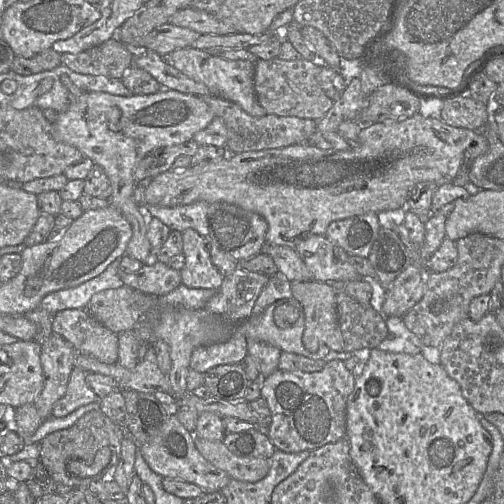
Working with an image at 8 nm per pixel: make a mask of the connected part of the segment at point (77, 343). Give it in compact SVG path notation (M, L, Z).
M85 308L69 309L57 313L52 318L53 333L63 337L79 354L92 356L107 364L118 361L118 336L119 334L108 329Z

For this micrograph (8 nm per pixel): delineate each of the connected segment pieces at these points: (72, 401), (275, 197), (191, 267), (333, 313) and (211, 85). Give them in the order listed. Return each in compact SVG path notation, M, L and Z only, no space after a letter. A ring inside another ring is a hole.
M79 367L72 370L65 395L53 406L53 417L63 418L82 406L99 401L86 381L87 374Z
M420 114L402 121L375 123L368 127L362 127L359 133L358 145L343 151L321 150L311 144L302 143L290 145L283 148L272 148L261 151L249 151L238 154L231 154L220 160L213 160L196 166L190 166L185 170L170 170L153 178L143 193L143 203L147 207L176 207L189 205L195 202L205 202L208 205L217 202L224 202L239 206L245 210L262 216L268 224L267 243L278 246L285 246L291 249L314 235L325 235L328 226L334 221L344 220L366 213L379 214L381 212L402 212L406 209L408 197L412 189L420 183L433 183L437 187L444 184L454 184L464 187L469 181L469 170L473 161L485 154L489 149L489 143L482 131L469 130L464 128L451 127L441 119L425 118Z
M194 229L182 232L184 267L180 270L182 283L189 288L218 290L224 275L213 264L206 239Z
M292 282L292 297L303 307L305 331L303 345L315 353L322 345L336 352L344 351L338 320L336 289L330 283Z
M192 46L172 52L168 62L189 78L205 84L212 96L232 101L254 117L267 114L259 103L254 89L255 63L248 60L227 60Z

